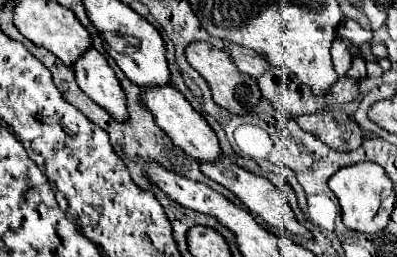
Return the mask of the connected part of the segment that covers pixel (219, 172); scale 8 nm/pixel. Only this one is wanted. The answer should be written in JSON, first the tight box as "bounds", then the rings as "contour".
{"bounds":[201,161,313,239],"contour":[[[221,161],[221,163],[201,163],[201,171],[203,171],[209,179],[213,179],[213,181],[221,183],[225,189],[229,189],[251,213],[257,213],[259,217],[263,217],[265,223],[269,223],[269,225],[273,225],[273,227],[277,227],[277,229],[289,231],[289,233],[293,233],[293,235],[297,235],[297,237],[313,239],[311,231],[297,221],[297,217],[295,217],[295,213],[291,211],[291,207],[287,205],[283,193],[281,193],[269,179],[259,177],[259,175],[253,175],[253,173],[241,169],[239,165],[233,165],[233,163],[227,163],[227,161]]]}

